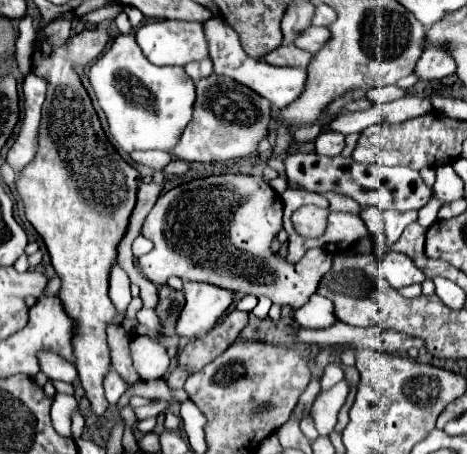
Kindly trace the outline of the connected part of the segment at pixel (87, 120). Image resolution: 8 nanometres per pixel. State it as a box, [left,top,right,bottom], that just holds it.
[17,22,139,418]

